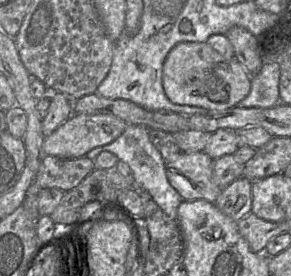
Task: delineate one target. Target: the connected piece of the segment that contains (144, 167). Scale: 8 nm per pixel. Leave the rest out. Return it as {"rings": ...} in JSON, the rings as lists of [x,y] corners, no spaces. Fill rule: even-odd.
{"rings":[[[129,124],[117,139],[109,144],[92,149],[86,154],[86,157],[94,160],[103,151],[113,153],[119,160],[127,163],[133,171],[136,186],[148,192],[167,216],[177,220],[177,210],[184,199],[168,181],[166,160],[151,142],[149,128]]]}

